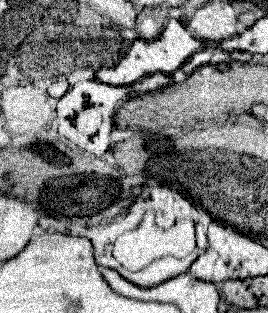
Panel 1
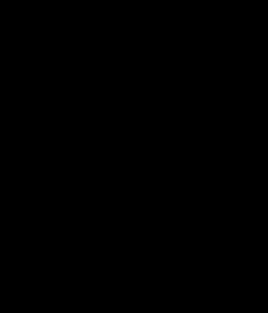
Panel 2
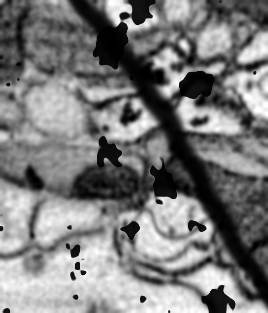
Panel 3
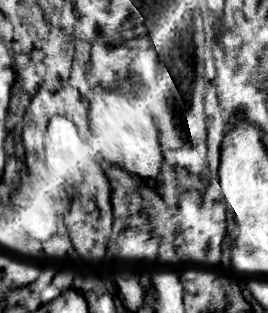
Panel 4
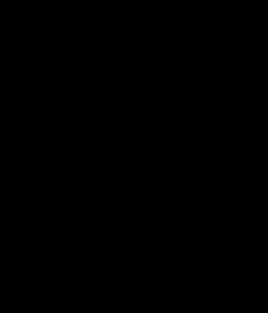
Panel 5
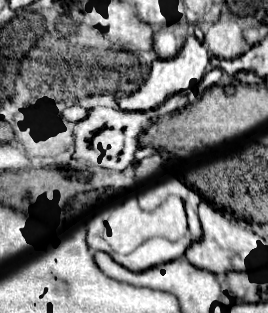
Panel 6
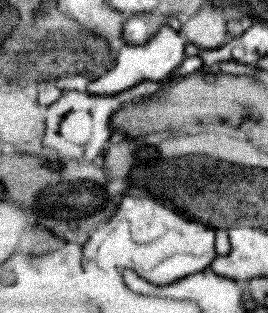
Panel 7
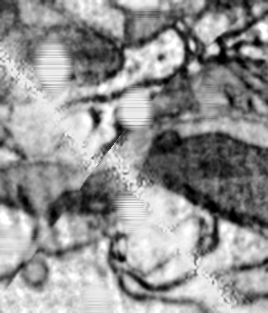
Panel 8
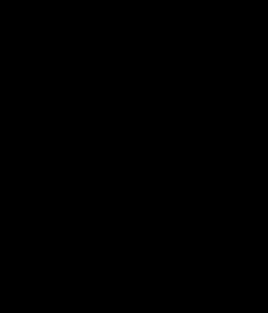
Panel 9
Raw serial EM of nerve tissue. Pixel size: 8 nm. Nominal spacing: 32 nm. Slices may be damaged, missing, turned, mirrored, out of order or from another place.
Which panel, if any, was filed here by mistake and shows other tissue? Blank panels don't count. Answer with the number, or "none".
4

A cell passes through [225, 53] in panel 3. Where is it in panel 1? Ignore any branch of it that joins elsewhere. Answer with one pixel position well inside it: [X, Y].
[216, 21]

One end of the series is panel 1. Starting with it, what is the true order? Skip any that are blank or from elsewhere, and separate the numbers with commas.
1, 6, 7, 8, 3

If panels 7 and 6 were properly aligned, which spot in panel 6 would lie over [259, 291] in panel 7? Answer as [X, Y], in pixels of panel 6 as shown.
[239, 286]

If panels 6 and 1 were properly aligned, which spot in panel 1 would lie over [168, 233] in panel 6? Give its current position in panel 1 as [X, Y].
[178, 252]

